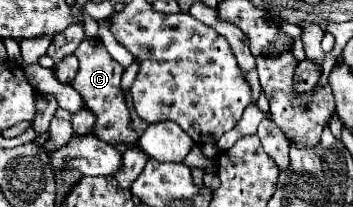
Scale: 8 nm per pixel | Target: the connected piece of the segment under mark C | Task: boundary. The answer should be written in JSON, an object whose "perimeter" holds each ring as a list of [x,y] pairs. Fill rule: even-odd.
{"perimeter":[[[84,39],[74,55],[80,61],[80,69],[72,87],[82,95],[84,105],[86,105],[86,109],[72,113],[74,133],[84,135],[84,133],[90,133],[94,127],[94,133],[106,143],[116,143],[116,141],[134,143],[136,133],[132,131],[132,125],[130,125],[130,111],[126,107],[124,95],[120,93],[120,79],[122,79],[124,67],[110,57],[110,53],[106,51],[100,39]],[[94,115],[96,115],[96,125],[94,125]]]}

